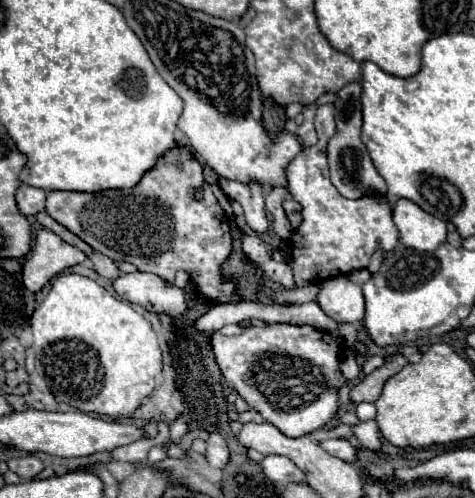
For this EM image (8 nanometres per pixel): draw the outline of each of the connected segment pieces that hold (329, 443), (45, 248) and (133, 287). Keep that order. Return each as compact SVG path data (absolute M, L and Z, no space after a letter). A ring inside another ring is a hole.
M330 438L322 440L320 446L322 446L328 454L332 454L332 456L344 460L344 462L356 462L356 460L358 460L358 450L354 448L354 444L352 444L350 440Z
M42 230L36 236L34 248L24 264L24 286L30 292L40 292L46 282L50 282L58 272L80 264L86 254L78 248L66 244L60 236L50 230Z
M134 272L134 274L122 274L114 280L114 290L120 298L142 306L148 312L154 314L166 314L170 318L188 314L186 294L182 288L166 284L156 274L146 272Z

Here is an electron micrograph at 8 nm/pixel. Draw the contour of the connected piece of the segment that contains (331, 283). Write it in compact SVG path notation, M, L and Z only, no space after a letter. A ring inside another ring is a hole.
M344 276L328 278L322 282L318 304L338 322L360 322L364 318L362 288Z

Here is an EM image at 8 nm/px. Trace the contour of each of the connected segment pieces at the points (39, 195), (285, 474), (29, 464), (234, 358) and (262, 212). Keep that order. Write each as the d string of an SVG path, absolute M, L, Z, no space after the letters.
M22 184L18 188L16 202L18 202L18 208L24 216L34 216L38 212L44 212L44 208L46 208L46 190Z
M266 456L260 464L264 474L274 482L304 482L304 472L286 456Z
M16 456L8 460L8 468L22 480L32 480L42 472L44 464L36 456Z
M266 324L260 328L246 328L238 336L222 336L218 332L212 334L212 348L216 362L224 374L224 378L234 386L234 390L248 402L250 408L262 414L262 418L274 424L280 432L290 438L298 438L310 434L314 430L324 428L338 410L338 388L346 382L340 370L340 344L330 344L324 340L336 340L330 332L318 330L314 326L298 326L298 324Z
M220 178L220 188L236 202L240 202L240 206L244 208L244 216L246 216L246 224L258 232L264 234L270 226L268 218L266 218L266 206L264 206L264 190L260 184L252 182L252 184L240 184L240 182L232 182L232 180L224 180Z

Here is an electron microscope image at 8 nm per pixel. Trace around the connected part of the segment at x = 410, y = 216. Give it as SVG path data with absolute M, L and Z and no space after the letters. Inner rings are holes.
M400 198L392 210L394 224L404 246L432 252L446 242L446 222L430 216L412 200Z

